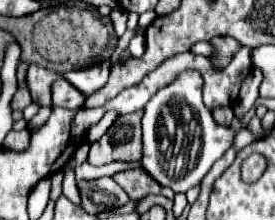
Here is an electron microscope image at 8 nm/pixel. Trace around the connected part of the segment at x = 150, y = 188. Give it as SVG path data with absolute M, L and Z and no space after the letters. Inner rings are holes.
M132 168L132 170L124 170L112 176L130 196L130 200L140 200L148 194L162 194L168 196L170 200L174 198L174 192L170 188L160 186L144 168Z

